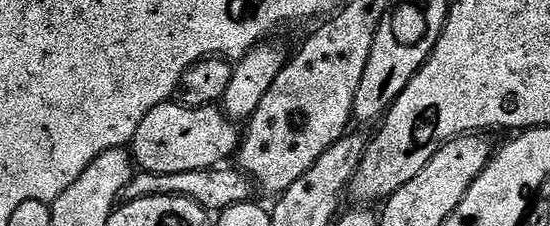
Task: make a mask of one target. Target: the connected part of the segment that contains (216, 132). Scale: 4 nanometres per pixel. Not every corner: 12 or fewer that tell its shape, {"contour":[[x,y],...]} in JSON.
{"contour":[[166,103],[131,142],[144,172],[220,166],[238,126],[220,108]]}

